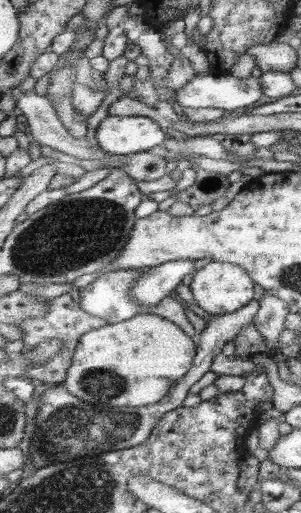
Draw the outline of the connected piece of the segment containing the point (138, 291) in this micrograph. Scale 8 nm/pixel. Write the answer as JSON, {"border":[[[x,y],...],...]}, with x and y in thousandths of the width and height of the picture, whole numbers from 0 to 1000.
{"border":[[[641,505],[558,509],[551,515],[482,524],[449,550],[445,561],[435,561],[435,577],[468,596],[508,600],[545,589],[628,532],[648,532]]]}

